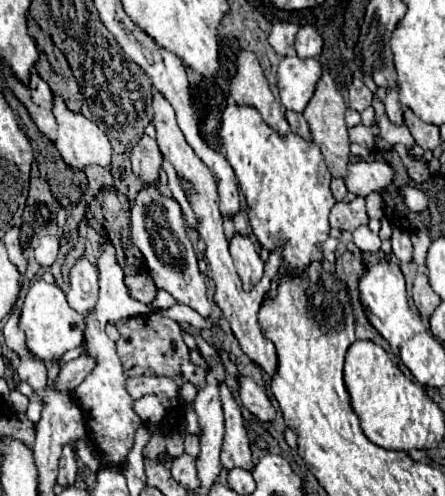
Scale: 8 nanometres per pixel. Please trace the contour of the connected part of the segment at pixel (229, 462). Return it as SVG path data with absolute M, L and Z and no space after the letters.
M220 383L220 399L222 399L224 417L226 417L226 435L224 435L222 455L220 455L222 465L224 469L232 469L232 467L252 469L250 441L246 437L240 403L232 397L226 383Z

